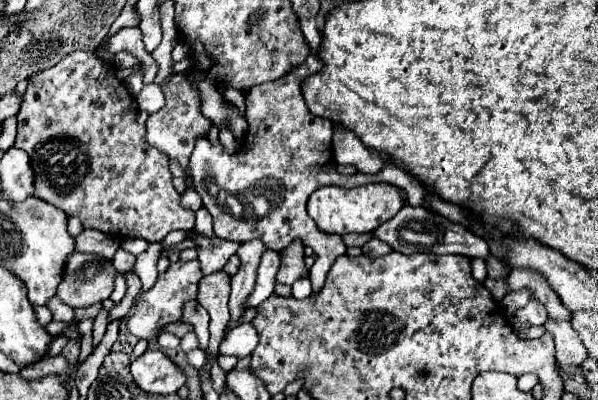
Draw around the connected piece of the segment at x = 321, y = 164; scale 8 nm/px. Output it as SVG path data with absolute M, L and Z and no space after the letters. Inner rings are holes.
M310 53L306 61L292 69L282 79L256 85L246 95L246 115L248 115L248 139L246 145L240 147L238 153L228 155L220 143L212 145L208 135L200 135L198 143L194 143L194 151L188 163L188 177L192 179L192 187L202 197L204 207L214 219L214 233L220 239L228 241L250 241L260 239L268 249L282 251L292 241L300 239L306 247L312 247L318 255L314 263L314 285L312 295L324 287L324 279L336 257L346 253L346 245L338 235L320 233L314 219L306 213L306 201L310 193L324 185L342 185L342 187L358 187L374 181L386 181L396 185L398 189L408 193L408 203L416 207L430 209L426 201L424 187L414 181L408 173L394 165L384 165L378 175L340 175L334 169L334 157L330 153L332 145L332 123L328 119L316 117L308 111L300 83L308 75L320 71L322 61ZM330 159L330 169L328 169ZM252 189L252 193L248 193ZM228 199L238 201L240 215L234 215L228 207Z

